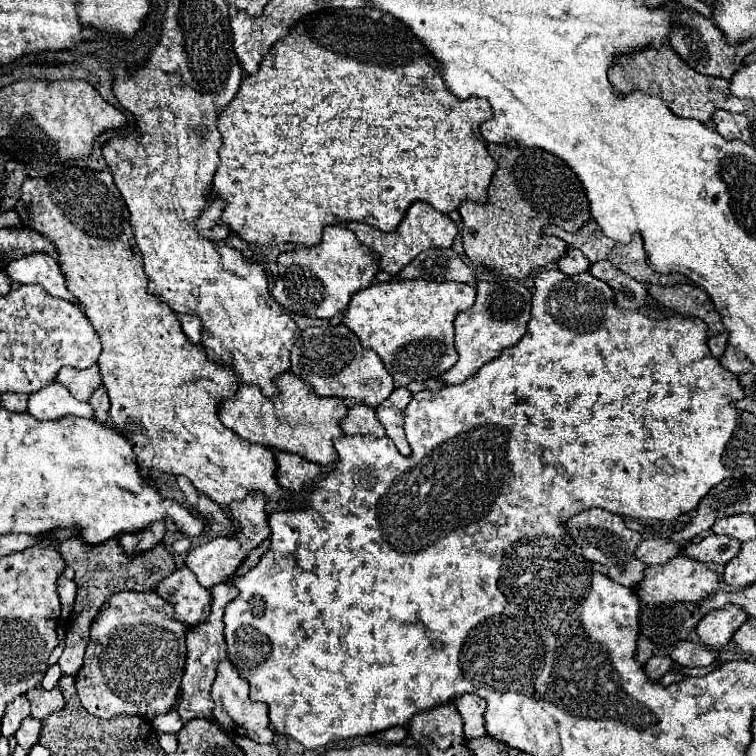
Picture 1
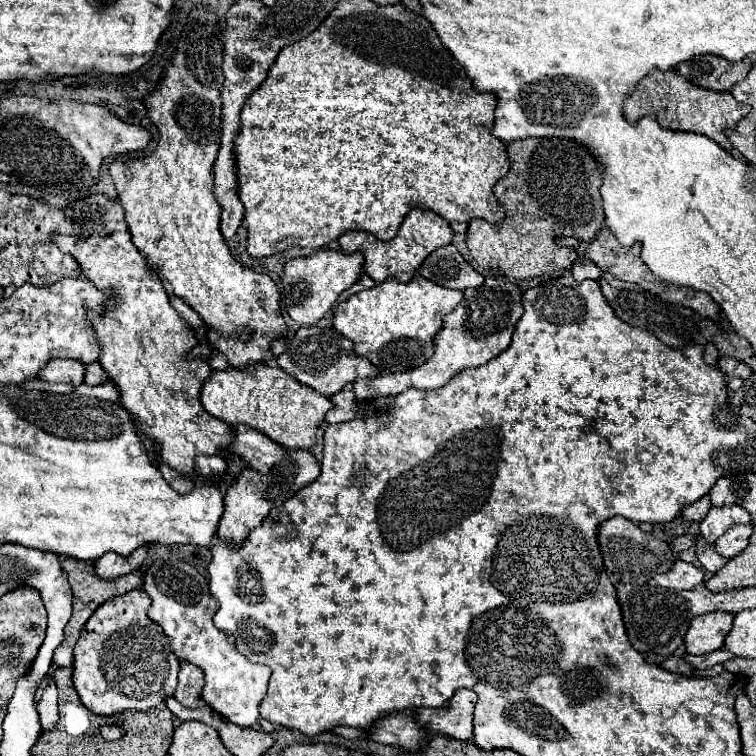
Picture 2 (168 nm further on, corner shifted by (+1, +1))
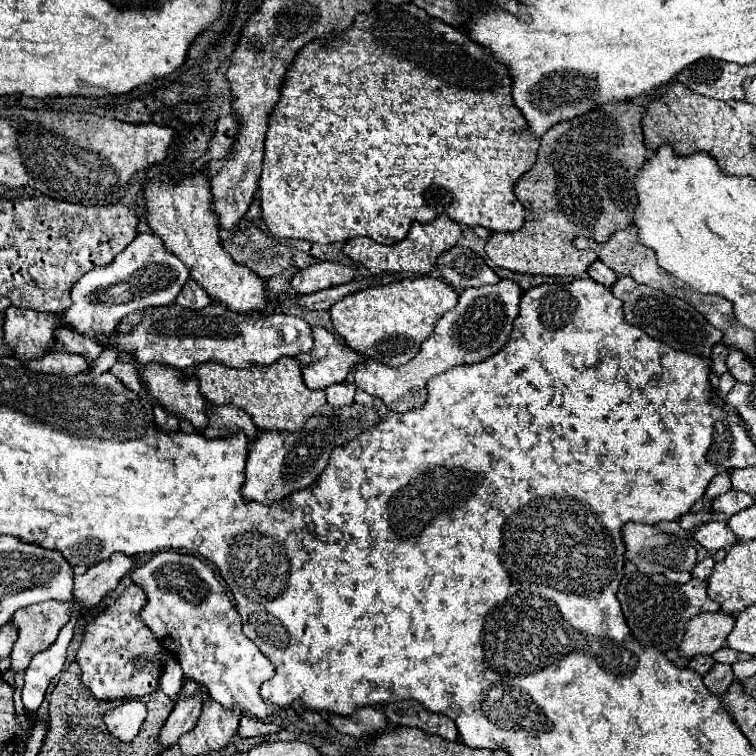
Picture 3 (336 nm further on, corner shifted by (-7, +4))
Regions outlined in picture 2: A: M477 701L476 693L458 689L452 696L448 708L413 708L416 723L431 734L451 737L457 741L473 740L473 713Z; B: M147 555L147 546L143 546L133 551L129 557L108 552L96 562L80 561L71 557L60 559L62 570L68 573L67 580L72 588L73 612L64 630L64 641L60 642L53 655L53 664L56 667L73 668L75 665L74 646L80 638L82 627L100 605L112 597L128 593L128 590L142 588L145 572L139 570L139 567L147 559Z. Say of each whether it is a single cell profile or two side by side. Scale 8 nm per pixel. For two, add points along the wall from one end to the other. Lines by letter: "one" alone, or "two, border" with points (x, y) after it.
A: one
B: two, border (93, 562), (95, 573), (109, 580), (136, 569), (138, 570)

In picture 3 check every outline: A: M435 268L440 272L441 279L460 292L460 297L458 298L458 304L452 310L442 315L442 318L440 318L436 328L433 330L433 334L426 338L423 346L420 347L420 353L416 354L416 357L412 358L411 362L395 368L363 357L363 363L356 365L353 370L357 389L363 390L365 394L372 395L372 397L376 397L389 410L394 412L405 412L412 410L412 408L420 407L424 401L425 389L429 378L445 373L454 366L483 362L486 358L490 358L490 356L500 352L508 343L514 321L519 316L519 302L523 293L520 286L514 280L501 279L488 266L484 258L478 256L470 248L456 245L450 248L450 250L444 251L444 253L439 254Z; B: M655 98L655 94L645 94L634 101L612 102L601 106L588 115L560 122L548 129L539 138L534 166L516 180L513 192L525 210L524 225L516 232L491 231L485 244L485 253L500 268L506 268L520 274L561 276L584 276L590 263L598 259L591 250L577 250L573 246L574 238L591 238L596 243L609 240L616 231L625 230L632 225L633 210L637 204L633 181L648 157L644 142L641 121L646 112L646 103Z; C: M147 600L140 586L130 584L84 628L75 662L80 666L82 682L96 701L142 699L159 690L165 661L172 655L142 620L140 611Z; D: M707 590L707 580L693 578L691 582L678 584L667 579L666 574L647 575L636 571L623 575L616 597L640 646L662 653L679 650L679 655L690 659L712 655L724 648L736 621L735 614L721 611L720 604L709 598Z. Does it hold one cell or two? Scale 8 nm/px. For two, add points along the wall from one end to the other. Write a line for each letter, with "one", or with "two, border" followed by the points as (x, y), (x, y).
A: two, border (501, 279), (495, 283), (484, 284), (478, 287), (466, 287), (460, 292)
B: one
C: one
D: two, border (720, 611), (701, 611), (695, 615), (685, 626), (683, 637), (678, 646), (679, 649)

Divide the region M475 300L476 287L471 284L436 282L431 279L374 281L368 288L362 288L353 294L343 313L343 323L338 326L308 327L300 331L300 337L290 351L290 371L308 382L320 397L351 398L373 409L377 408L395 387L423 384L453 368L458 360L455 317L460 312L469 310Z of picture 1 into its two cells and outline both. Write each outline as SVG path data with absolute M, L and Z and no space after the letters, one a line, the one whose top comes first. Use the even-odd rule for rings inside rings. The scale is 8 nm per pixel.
M431 279L374 281L353 294L342 324L355 332L363 347L379 355L396 388L423 384L457 363L455 317L469 310L475 300L476 287L471 284Z
M342 323L338 326L308 327L300 331L300 337L290 351L290 361L291 373L308 382L320 397L351 398L374 409L396 387L379 355L363 347L355 332Z

